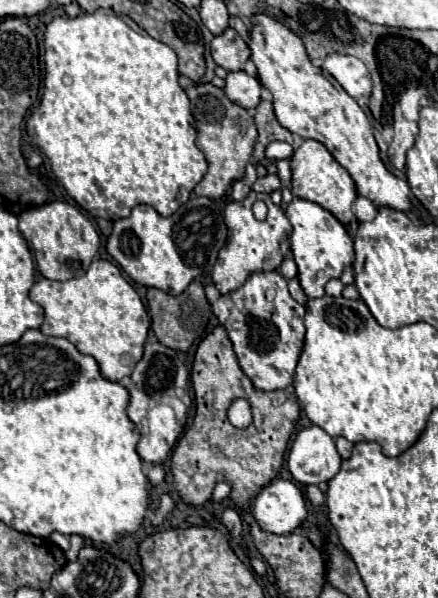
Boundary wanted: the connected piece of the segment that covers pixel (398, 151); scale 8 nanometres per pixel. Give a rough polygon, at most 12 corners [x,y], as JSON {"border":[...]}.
{"border":[[394,109],[394,137],[388,157],[404,169],[406,153],[418,135],[418,123]]}

